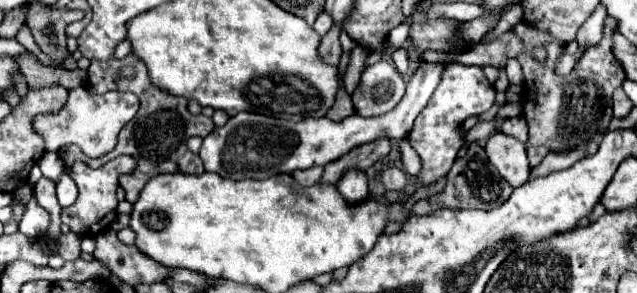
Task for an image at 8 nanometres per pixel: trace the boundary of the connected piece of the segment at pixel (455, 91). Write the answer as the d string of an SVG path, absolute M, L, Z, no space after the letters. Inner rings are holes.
M460 62L444 64L438 88L434 90L426 108L418 114L414 128L408 134L410 146L422 158L422 172L418 174L418 180L422 184L430 184L440 176L448 174L458 150L464 146L464 140L456 132L456 126L472 114L482 114L490 110L495 103L496 93L494 86L484 76L482 66L466 66Z

